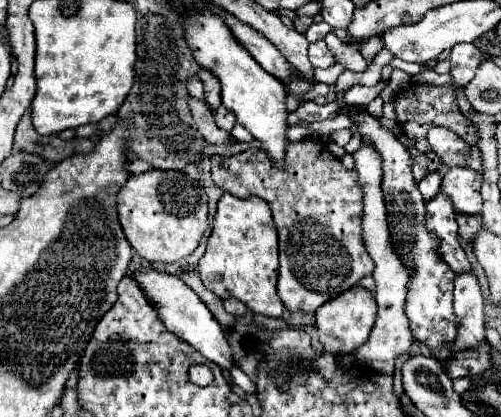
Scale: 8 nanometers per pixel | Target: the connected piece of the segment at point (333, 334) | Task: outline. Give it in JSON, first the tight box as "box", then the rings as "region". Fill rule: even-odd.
{"box":[316,285,378,355],"region":[[[360,285],[348,289],[348,293],[342,293],[336,299],[328,301],[328,305],[322,305],[316,311],[316,329],[318,329],[318,337],[320,337],[324,351],[328,351],[332,355],[342,355],[342,353],[354,353],[360,345],[364,345],[364,341],[368,339],[370,329],[374,325],[376,309],[378,307],[376,307],[372,293],[368,293]]]}

